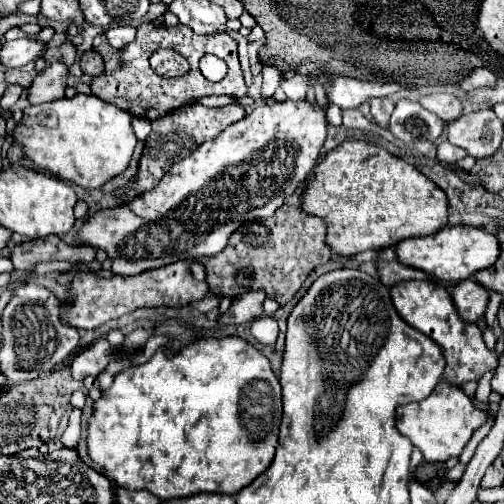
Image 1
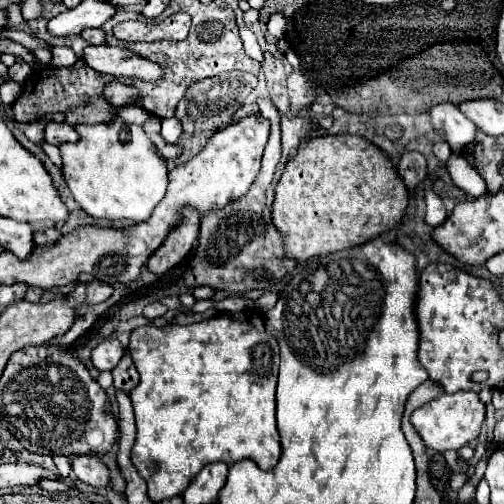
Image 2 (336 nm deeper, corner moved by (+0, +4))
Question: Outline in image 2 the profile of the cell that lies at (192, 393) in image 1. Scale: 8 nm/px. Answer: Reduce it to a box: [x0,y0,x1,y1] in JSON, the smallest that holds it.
[129,309,281,503]

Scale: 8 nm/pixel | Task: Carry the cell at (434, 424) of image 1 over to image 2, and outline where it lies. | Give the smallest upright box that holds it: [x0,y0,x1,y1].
[411,391,485,453]

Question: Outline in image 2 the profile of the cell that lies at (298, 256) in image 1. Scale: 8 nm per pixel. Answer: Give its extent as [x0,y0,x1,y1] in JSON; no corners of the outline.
[185,98,295,295]

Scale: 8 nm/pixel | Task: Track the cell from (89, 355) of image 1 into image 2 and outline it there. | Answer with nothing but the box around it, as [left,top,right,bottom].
[91,337,123,371]

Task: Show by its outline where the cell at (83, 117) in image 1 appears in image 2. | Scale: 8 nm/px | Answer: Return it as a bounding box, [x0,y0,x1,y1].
[59,119,167,223]

